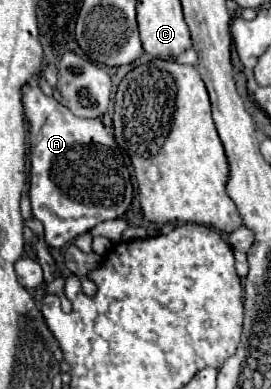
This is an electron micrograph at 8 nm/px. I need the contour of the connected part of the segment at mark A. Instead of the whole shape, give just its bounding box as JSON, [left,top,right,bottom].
[21,83,133,249]

